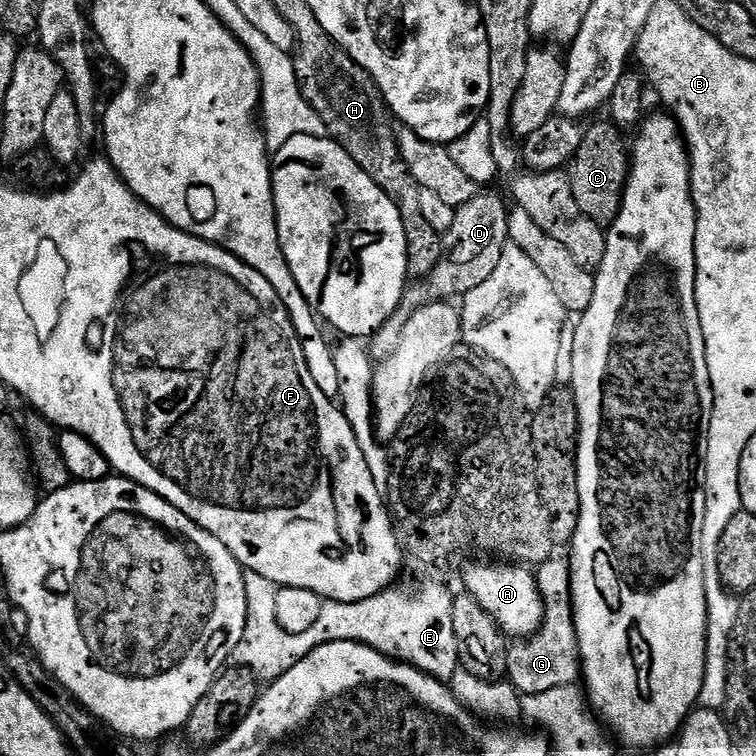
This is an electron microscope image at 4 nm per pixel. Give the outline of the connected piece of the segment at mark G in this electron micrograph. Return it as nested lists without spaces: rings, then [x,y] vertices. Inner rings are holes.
[[[567,559],[543,561],[535,569],[534,577],[544,603],[544,620],[534,635],[513,643],[508,650],[506,680],[518,693],[529,696],[554,690],[554,686],[577,683],[581,675],[580,648],[576,645],[576,624],[572,621],[572,584]]]

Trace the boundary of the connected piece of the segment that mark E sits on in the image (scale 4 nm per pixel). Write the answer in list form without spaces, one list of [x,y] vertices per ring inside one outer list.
[[[245,571],[244,586],[246,592],[246,630],[238,642],[238,646],[232,652],[232,660],[239,667],[247,669],[248,672],[260,682],[271,682],[282,678],[286,670],[290,670],[302,658],[306,658],[323,644],[330,642],[358,642],[370,646],[374,650],[387,656],[390,660],[399,660],[401,664],[408,664],[411,668],[416,668],[419,672],[425,672],[427,676],[432,676],[435,680],[448,682],[458,669],[460,659],[458,650],[454,642],[454,622],[450,622],[452,613],[453,597],[447,596],[438,585],[432,584],[429,588],[424,588],[421,592],[416,592],[411,596],[408,592],[399,592],[396,586],[366,598],[362,602],[350,602],[343,604],[337,600],[330,600],[322,606],[322,612],[318,614],[318,622],[310,626],[310,630],[302,630],[302,634],[290,634],[278,626],[278,618],[274,614],[274,598],[276,597],[277,585],[271,584],[262,574],[254,574]]]

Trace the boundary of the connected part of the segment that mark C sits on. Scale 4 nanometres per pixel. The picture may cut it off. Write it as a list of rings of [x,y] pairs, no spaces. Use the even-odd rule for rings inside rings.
[[[611,122],[605,124],[588,124],[584,130],[582,146],[574,154],[571,164],[567,165],[566,175],[570,182],[570,190],[574,194],[574,202],[583,216],[597,222],[611,221],[616,215],[620,198],[624,194],[624,184],[628,181],[630,152],[621,129]]]

